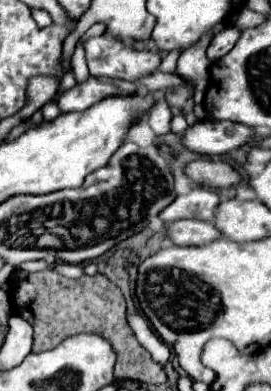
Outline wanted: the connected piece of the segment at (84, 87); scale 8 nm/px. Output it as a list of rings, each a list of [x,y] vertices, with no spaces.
[[[88,76],[82,84],[76,84],[74,88],[60,92],[56,96],[56,104],[62,112],[82,112],[106,96],[132,92],[136,92],[136,84],[132,82]]]

